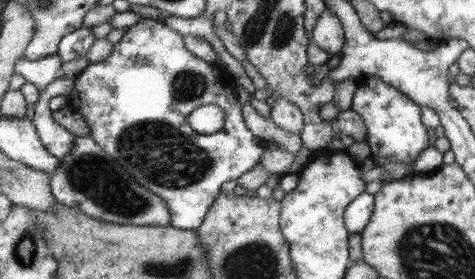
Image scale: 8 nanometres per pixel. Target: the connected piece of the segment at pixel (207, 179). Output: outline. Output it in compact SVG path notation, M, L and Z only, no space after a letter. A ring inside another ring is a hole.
M140 18L136 23L123 33L121 39L113 44L110 55L104 61L88 64L73 80L72 91L67 96L68 106L78 112L89 129L90 137L98 146L101 147L105 154L114 159L114 162L121 166L138 185L144 186L150 190L150 193L157 194L162 201L165 202L166 209L170 211L170 225L174 229L180 230L196 230L201 227L202 221L205 219L206 213L209 212L209 206L217 199L220 193L220 184L224 181L239 178L246 172L249 172L258 163L260 155L262 155L262 145L258 145L260 141L252 136L250 131L244 126L242 121L242 113L240 113L240 105L236 103L232 89L226 89L224 83L220 83L222 75L214 75L212 64L202 61L202 58L196 57L186 49L183 36L174 30L171 30L166 24L154 20L152 18ZM200 105L218 105L224 113L224 122L221 130L211 135L197 135L197 133L188 126L188 115L200 107Z

